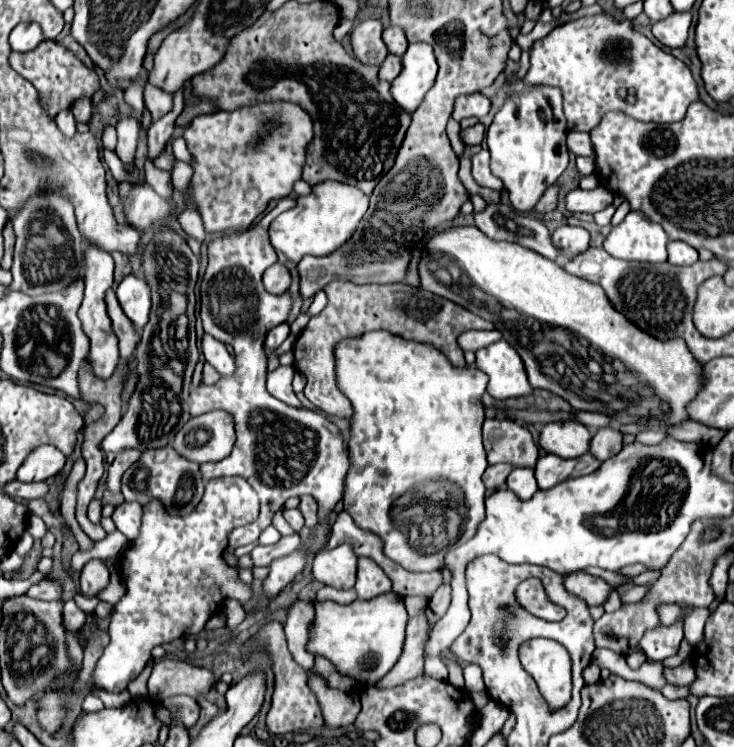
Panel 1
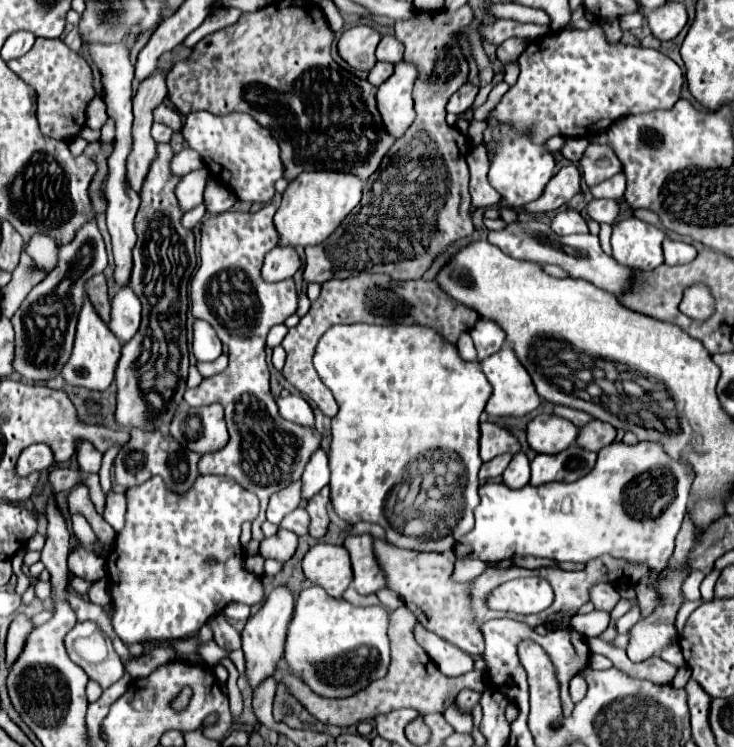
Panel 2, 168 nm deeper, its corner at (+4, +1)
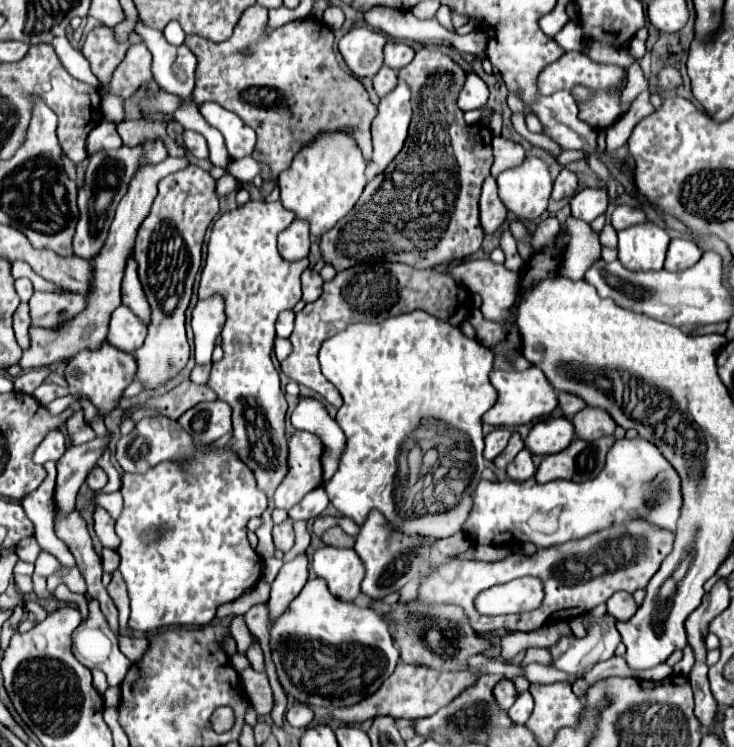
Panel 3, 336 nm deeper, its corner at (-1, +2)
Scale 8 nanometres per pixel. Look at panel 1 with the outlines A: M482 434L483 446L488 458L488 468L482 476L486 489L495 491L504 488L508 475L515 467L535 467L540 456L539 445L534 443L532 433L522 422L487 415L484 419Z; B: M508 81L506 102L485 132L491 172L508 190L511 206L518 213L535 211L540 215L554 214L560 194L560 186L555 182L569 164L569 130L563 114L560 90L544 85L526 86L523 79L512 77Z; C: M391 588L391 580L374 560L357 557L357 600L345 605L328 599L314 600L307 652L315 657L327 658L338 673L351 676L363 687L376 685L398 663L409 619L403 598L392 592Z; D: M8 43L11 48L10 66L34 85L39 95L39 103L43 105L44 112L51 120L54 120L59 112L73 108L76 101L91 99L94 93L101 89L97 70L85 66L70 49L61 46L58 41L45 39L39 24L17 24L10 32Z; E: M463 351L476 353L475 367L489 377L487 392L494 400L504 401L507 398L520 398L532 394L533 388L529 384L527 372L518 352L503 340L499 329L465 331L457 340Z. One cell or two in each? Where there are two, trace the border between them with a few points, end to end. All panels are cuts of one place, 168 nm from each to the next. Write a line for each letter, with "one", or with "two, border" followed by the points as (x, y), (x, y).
A: two, border (488, 465), (506, 462), (515, 466)
B: two, border (554, 183), (539, 197), (533, 206), (533, 210)
C: two, border (390, 591), (375, 595), (370, 599), (357, 599)
D: two, border (45, 39), (33, 49), (11, 51)
E: two, border (502, 339), (496, 340), (475, 352)

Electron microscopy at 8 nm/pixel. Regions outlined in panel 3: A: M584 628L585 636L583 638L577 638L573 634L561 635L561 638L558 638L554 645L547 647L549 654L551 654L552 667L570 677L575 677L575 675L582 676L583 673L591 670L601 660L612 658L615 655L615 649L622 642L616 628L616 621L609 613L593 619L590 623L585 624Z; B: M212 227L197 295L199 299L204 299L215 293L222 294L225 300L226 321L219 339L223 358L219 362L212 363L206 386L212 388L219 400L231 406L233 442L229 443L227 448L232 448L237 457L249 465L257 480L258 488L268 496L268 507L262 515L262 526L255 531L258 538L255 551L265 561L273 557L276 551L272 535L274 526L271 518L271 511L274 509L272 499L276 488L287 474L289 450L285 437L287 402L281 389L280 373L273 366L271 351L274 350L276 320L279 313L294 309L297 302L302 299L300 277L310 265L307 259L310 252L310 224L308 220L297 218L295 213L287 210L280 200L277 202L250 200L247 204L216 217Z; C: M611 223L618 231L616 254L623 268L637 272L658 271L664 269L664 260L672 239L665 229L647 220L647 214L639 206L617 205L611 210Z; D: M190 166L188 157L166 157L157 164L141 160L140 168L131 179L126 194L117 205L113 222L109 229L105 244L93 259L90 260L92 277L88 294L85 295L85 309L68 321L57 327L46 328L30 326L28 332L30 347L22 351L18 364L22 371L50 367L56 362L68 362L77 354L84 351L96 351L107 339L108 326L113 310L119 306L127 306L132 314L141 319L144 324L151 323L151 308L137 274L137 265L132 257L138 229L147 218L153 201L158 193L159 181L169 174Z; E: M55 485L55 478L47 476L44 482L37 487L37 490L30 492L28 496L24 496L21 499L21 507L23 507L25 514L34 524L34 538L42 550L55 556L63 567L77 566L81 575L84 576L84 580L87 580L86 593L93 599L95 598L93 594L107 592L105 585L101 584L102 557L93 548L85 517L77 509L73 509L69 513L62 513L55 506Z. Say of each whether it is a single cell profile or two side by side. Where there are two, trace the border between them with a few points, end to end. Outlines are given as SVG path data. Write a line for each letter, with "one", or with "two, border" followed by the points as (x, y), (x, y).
A: one
B: two, border (296, 217), (277, 235), (277, 248), (287, 259), (306, 258)
C: two, border (648, 222), (636, 223), (618, 231)
D: two, border (131, 257), (126, 262), (121, 280), (122, 304)
E: two, border (54, 505), (52, 507), (53, 531), (67, 546), (76, 565)

